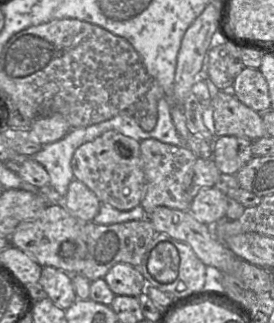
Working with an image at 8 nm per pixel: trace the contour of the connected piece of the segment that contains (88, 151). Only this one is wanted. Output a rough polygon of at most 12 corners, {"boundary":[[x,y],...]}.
{"boundary":[[109,130],[78,147],[74,179],[118,210],[140,205],[140,142]]}

